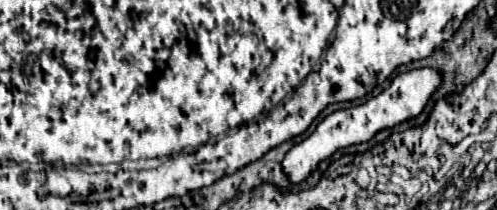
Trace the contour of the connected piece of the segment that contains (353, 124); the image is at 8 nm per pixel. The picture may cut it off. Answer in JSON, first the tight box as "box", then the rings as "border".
{"box":[281,67,443,183],"border":[[[433,67],[411,69],[411,71],[405,71],[405,73],[399,73],[391,81],[391,85],[385,91],[381,91],[377,97],[373,97],[373,99],[369,99],[369,101],[365,101],[357,107],[339,109],[339,111],[327,115],[305,141],[293,145],[291,151],[287,151],[287,155],[281,163],[283,173],[287,175],[287,179],[291,183],[305,181],[319,167],[319,163],[329,159],[337,149],[365,143],[377,131],[395,127],[403,121],[409,121],[409,119],[417,117],[425,109],[425,105],[429,103],[433,93],[441,87],[441,83],[443,83],[443,75],[439,75],[439,71],[435,71]]]}

